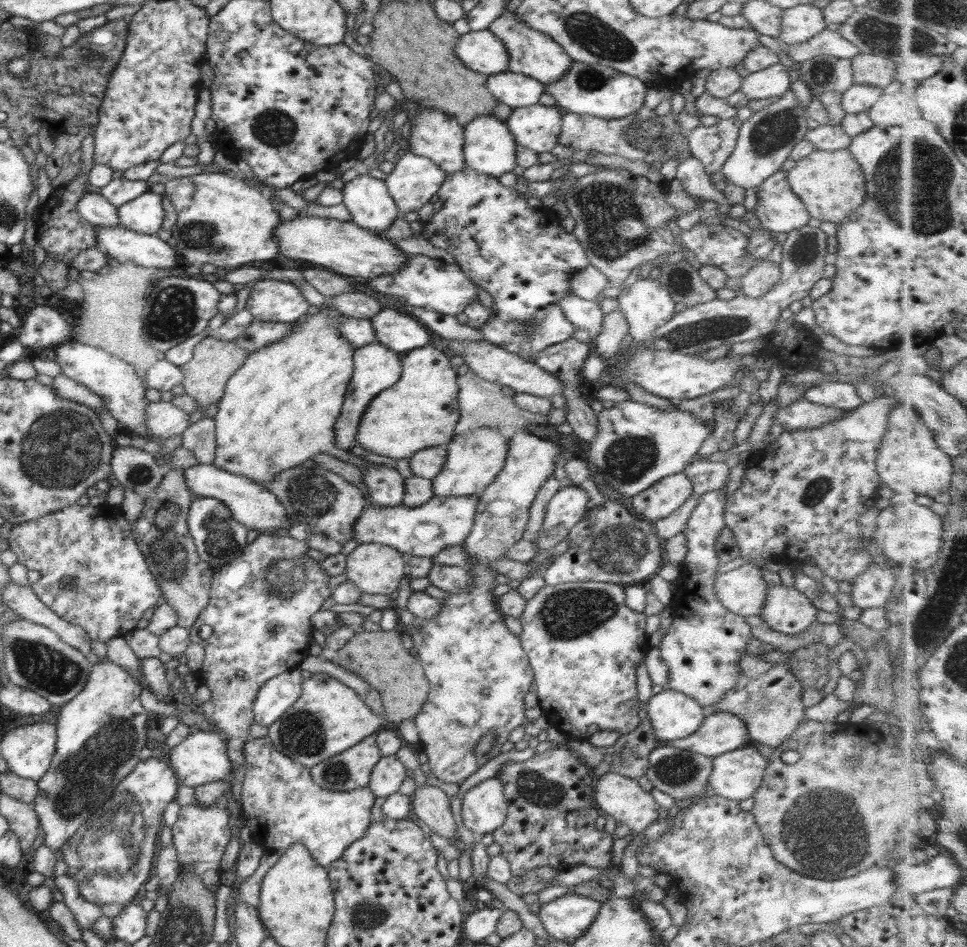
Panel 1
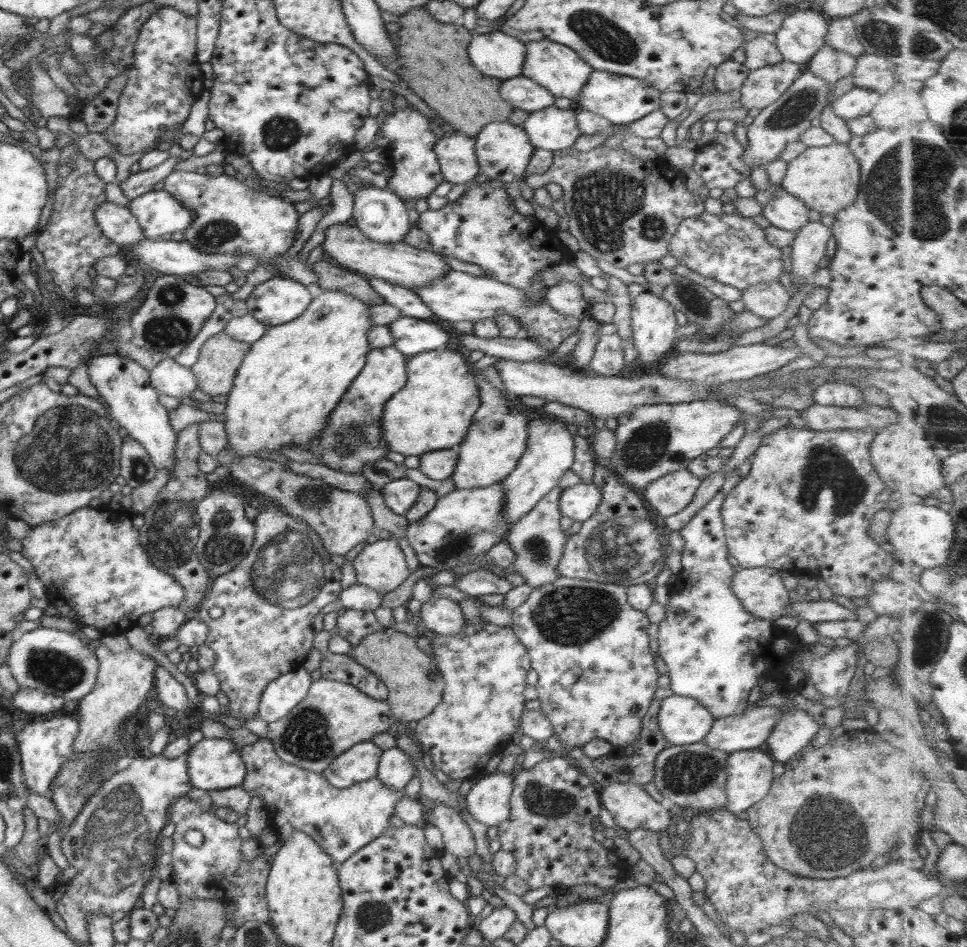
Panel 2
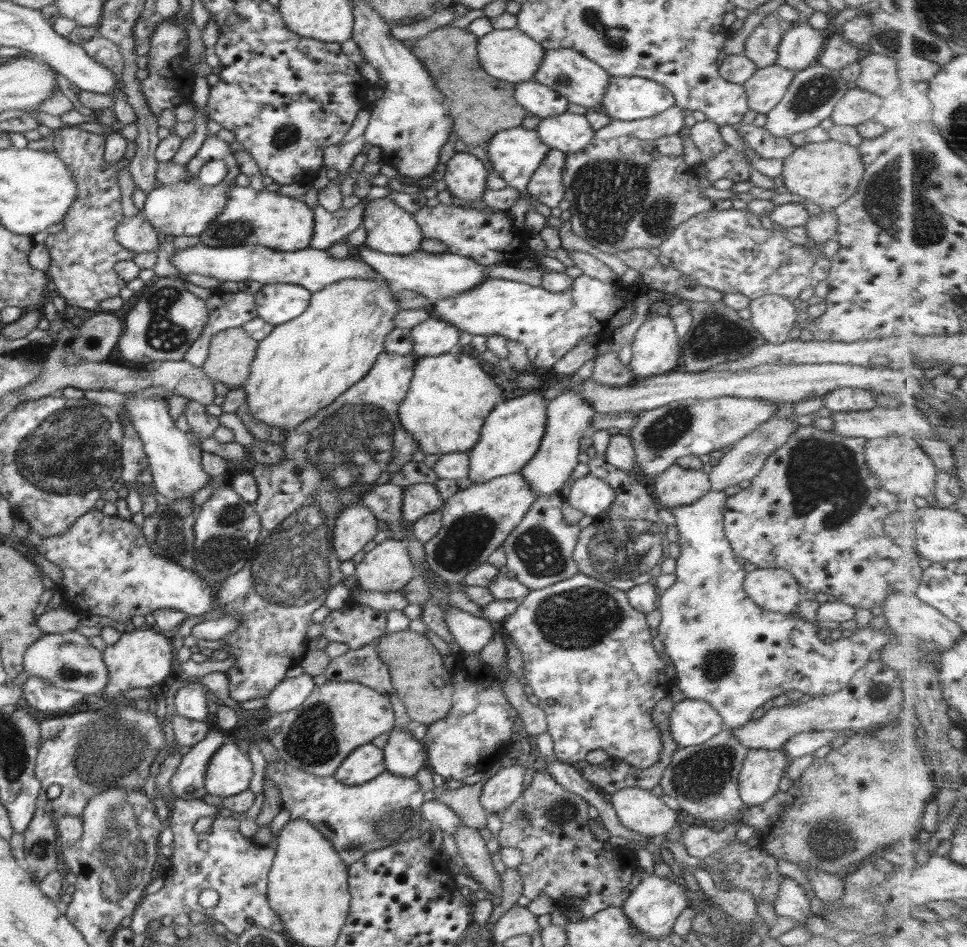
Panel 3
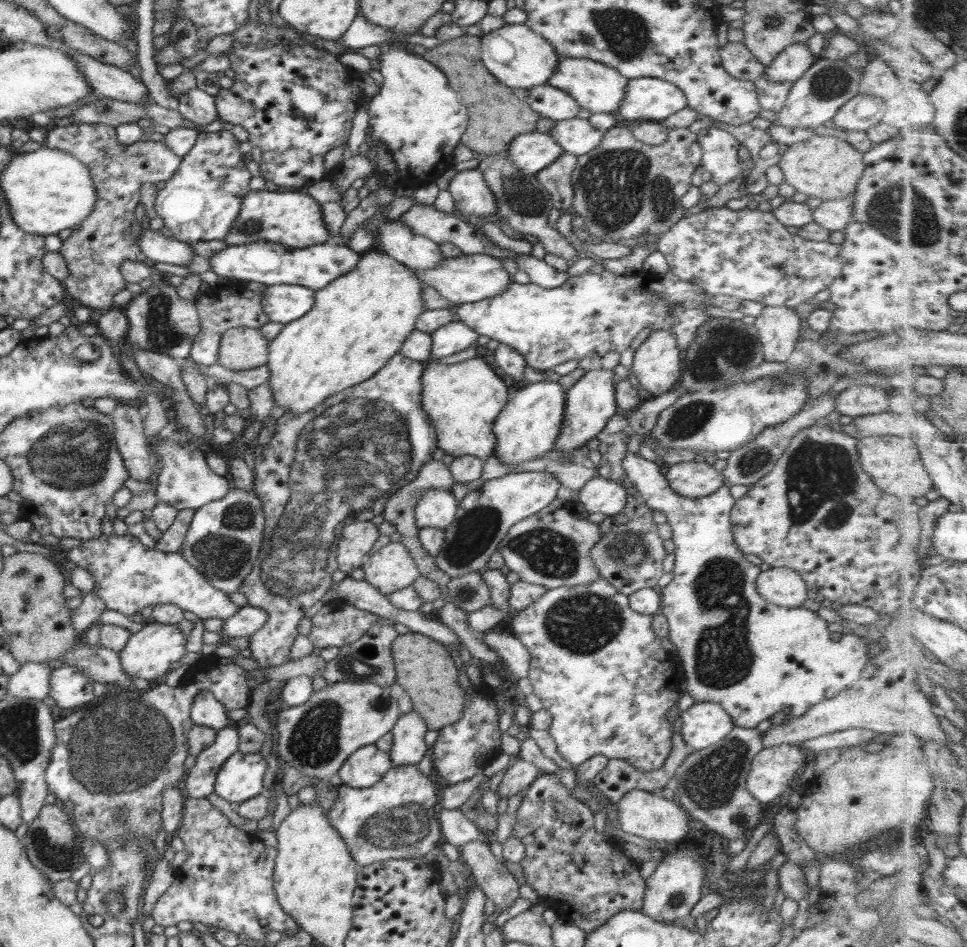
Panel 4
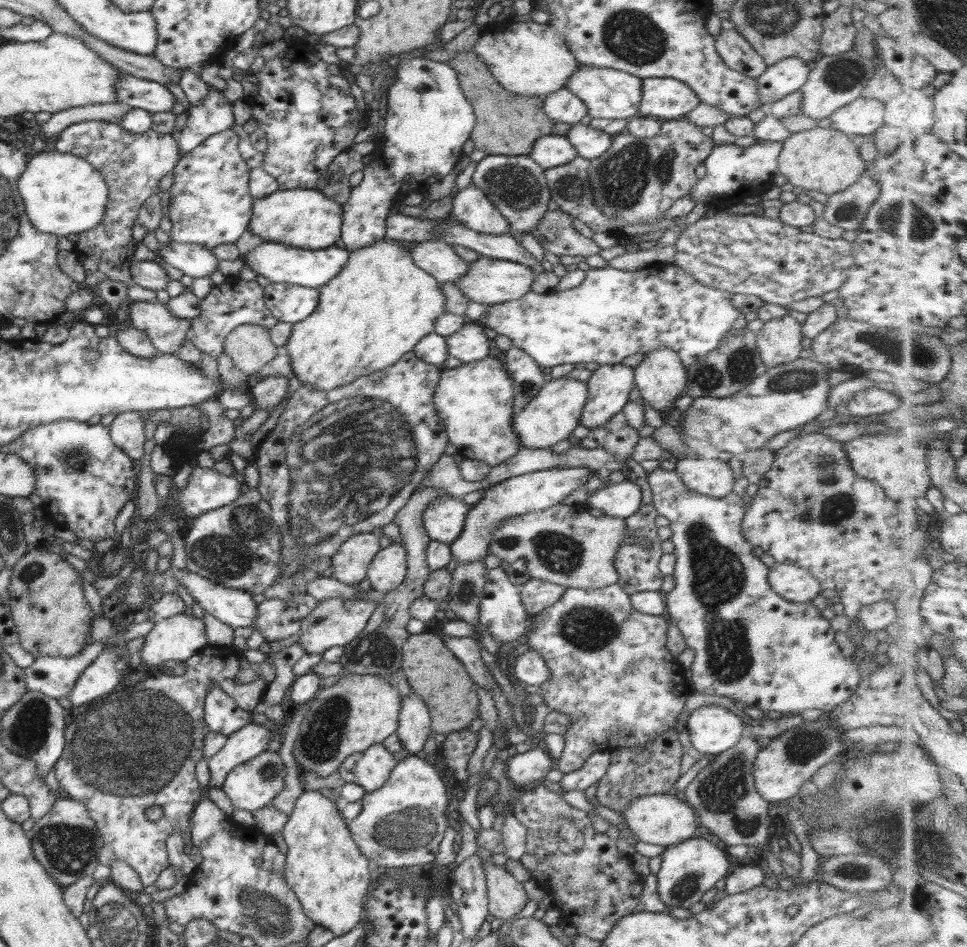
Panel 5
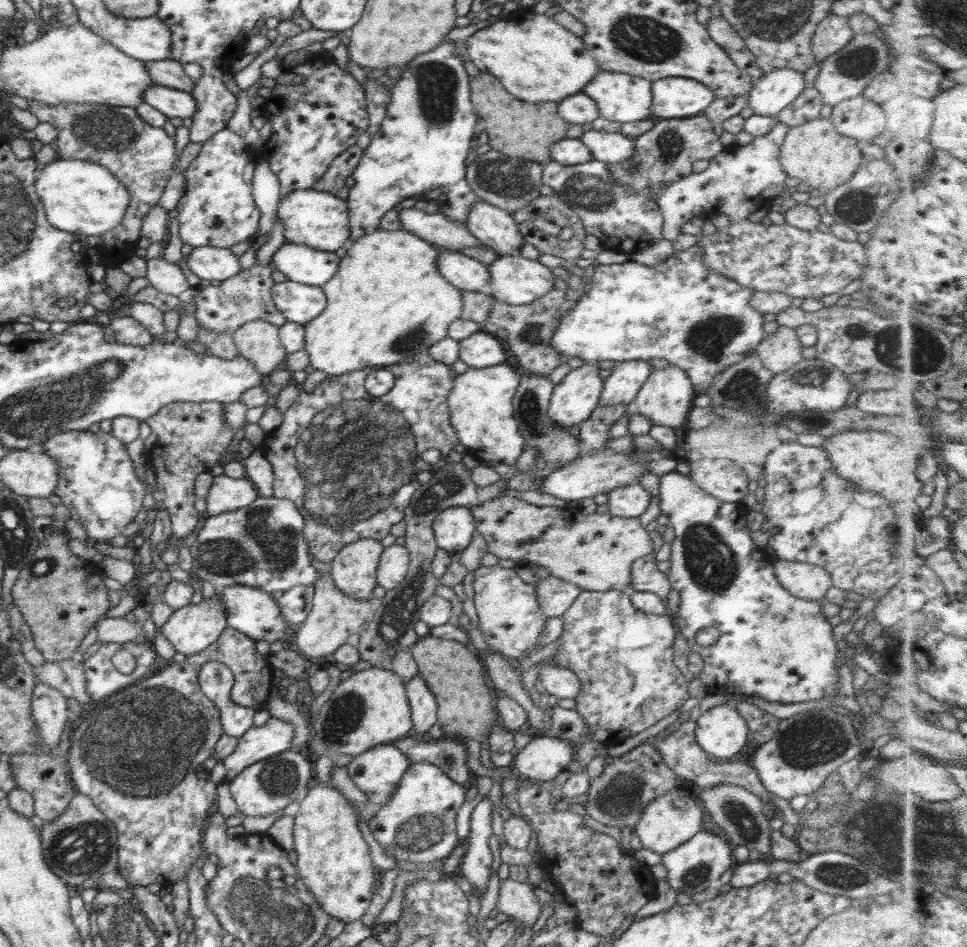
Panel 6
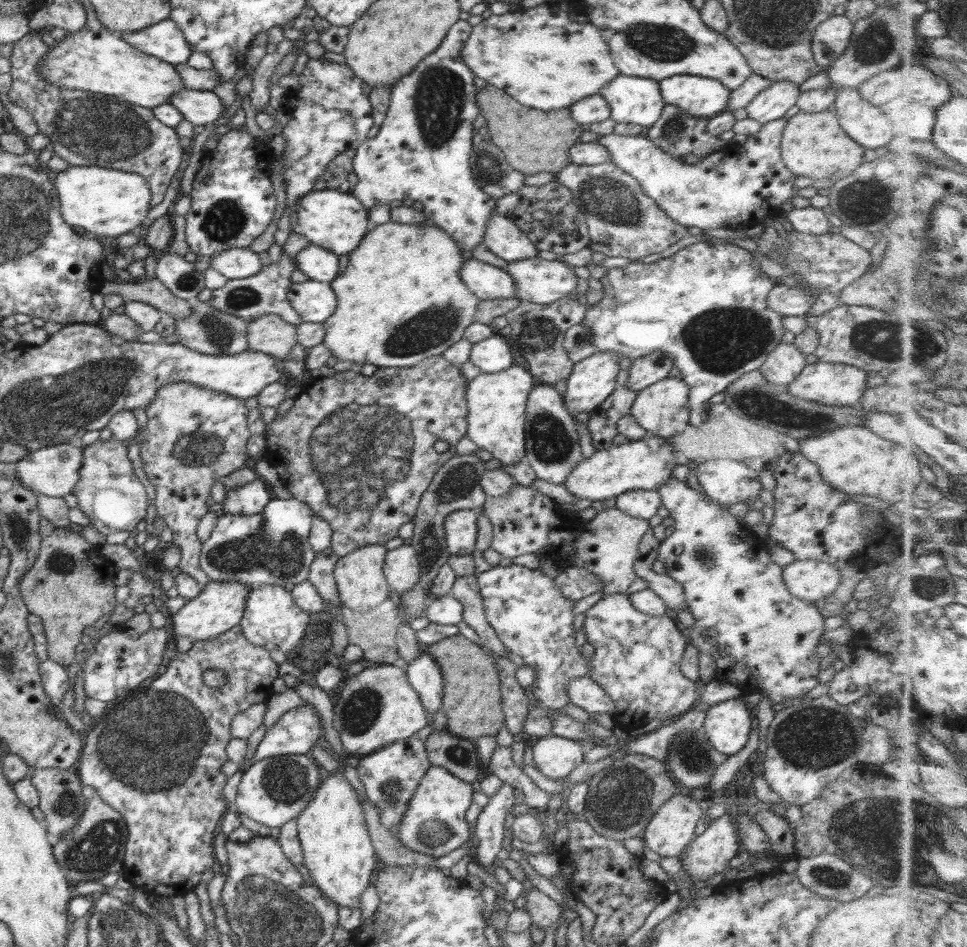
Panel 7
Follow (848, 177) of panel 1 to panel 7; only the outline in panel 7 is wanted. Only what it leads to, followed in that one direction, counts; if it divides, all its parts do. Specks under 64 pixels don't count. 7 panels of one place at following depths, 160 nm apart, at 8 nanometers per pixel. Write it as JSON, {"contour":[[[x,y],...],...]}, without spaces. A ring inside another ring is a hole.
{"contour":[[[794,110],[786,117],[786,127],[781,138],[781,157],[786,168],[796,177],[808,176],[815,180],[828,178],[836,182],[852,174],[864,162],[864,149],[842,131],[833,111]]]}

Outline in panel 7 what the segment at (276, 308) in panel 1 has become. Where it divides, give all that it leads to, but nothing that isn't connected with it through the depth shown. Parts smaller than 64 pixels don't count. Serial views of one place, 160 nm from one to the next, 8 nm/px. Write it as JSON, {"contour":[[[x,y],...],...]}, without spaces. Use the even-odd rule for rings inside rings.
{"contour":[[[328,282],[292,283],[286,298],[303,322],[326,322],[335,313],[337,298]]]}

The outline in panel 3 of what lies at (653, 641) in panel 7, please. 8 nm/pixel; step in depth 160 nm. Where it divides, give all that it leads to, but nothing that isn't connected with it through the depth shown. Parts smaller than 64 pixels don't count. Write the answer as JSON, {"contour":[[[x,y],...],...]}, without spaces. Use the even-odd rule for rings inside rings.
{"contour":[[[576,573],[568,580],[557,582],[552,586],[545,586],[543,589],[530,590],[530,592],[520,600],[519,606],[514,614],[510,614],[504,620],[504,630],[510,635],[516,646],[521,650],[524,659],[523,671],[528,680],[528,685],[532,688],[534,695],[538,698],[538,706],[545,712],[547,718],[547,733],[554,741],[554,754],[557,760],[562,763],[575,765],[581,760],[585,760],[585,756],[591,750],[605,750],[609,756],[613,756],[628,762],[636,768],[643,769],[655,765],[660,760],[660,751],[663,749],[660,740],[659,728],[656,728],[655,722],[652,720],[652,709],[654,705],[661,699],[666,697],[673,682],[671,678],[666,676],[666,662],[662,660],[658,652],[652,645],[651,627],[647,623],[647,618],[642,612],[635,610],[630,606],[626,591],[618,590],[608,583],[602,582],[600,579],[586,576],[582,573]]]}

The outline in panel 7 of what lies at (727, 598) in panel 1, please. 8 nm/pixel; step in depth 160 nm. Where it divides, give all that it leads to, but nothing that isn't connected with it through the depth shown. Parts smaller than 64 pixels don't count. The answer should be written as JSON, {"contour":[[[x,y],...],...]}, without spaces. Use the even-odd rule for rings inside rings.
{"contour":[[[796,559],[783,567],[782,578],[790,594],[814,603],[838,588],[841,574],[840,570],[829,562]]]}

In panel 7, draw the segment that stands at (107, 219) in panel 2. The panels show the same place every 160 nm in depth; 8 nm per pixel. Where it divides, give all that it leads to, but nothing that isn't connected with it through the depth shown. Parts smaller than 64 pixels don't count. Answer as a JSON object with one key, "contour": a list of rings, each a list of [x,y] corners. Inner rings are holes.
{"contour":[[[231,248],[210,257],[214,268],[228,279],[246,278],[256,274],[264,265],[250,248]]]}

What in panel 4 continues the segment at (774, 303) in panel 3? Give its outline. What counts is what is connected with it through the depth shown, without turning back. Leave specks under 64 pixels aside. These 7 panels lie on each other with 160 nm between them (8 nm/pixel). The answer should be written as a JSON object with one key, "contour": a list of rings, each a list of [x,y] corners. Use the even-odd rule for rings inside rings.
{"contour":[[[763,305],[753,326],[758,332],[765,361],[788,362],[792,352],[798,349],[800,323],[793,308]]]}

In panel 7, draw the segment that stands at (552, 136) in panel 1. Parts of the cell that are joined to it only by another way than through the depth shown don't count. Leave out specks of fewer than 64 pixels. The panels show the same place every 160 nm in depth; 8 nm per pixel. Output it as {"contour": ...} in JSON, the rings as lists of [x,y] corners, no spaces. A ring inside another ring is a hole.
{"contour":[[[786,117],[768,122],[762,125],[756,134],[749,136],[744,145],[730,142],[723,149],[700,158],[702,161],[696,165],[690,165],[684,160],[670,156],[644,135],[626,136],[612,133],[600,135],[597,141],[607,148],[611,161],[624,172],[631,174],[641,184],[641,189],[678,224],[691,231],[722,228],[726,224],[732,229],[739,229],[749,228],[757,223],[765,224],[768,220],[784,215],[781,204],[797,196],[798,188],[794,185],[796,176],[786,168],[781,157],[784,127],[786,127]]]}

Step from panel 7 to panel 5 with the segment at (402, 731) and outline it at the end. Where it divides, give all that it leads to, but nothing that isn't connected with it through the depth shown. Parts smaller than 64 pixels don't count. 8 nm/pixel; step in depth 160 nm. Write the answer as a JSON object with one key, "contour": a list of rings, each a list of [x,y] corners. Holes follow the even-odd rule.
{"contour":[[[349,673],[342,675],[342,678],[332,686],[320,688],[315,697],[308,702],[309,710],[300,724],[298,738],[293,746],[296,762],[304,768],[304,771],[312,770],[321,777],[337,772],[347,756],[381,743],[396,732],[402,699],[398,689],[390,683],[390,680],[375,674]]]}

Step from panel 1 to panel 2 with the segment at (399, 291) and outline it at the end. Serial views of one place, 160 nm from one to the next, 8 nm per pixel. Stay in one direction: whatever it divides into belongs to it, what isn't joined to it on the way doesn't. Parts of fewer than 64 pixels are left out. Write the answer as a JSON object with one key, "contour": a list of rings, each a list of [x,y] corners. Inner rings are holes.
{"contour":[[[459,270],[448,271],[443,277],[413,291],[439,319],[448,320],[452,324],[460,321],[476,324],[484,319],[495,321],[494,316],[508,312],[514,317],[514,321],[521,324],[526,339],[536,342],[550,352],[556,352],[566,338],[578,331],[581,324],[580,318],[560,314],[545,299],[531,300],[525,296],[523,290],[509,284],[502,284],[488,276],[476,276]]]}

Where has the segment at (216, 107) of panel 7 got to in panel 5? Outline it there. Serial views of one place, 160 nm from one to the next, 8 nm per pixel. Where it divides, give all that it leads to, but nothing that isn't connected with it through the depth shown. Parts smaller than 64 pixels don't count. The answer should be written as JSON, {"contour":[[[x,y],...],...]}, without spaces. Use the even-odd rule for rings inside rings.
{"contour":[[[126,73],[119,76],[115,84],[115,93],[119,102],[150,113],[171,110],[174,106],[175,97],[166,85]]]}

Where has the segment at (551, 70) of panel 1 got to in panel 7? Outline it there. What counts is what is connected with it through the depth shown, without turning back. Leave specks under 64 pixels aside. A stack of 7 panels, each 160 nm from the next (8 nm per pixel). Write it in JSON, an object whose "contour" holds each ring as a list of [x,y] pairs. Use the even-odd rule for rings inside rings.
{"contour":[[[620,75],[598,92],[610,105],[610,119],[647,129],[660,119],[665,102],[660,94],[659,81],[636,76]]]}

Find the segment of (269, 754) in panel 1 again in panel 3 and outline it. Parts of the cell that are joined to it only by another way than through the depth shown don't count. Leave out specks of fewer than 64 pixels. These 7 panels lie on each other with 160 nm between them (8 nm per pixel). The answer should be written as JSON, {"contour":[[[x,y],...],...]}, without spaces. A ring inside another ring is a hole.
{"contour":[[[280,759],[265,766],[266,780],[271,780],[281,791],[283,808],[288,808],[291,820],[298,818],[314,826],[347,865],[372,850],[420,838],[419,829],[424,822],[420,812],[426,800],[414,777],[402,778],[385,770],[364,784],[346,786],[333,776],[316,776]]]}

